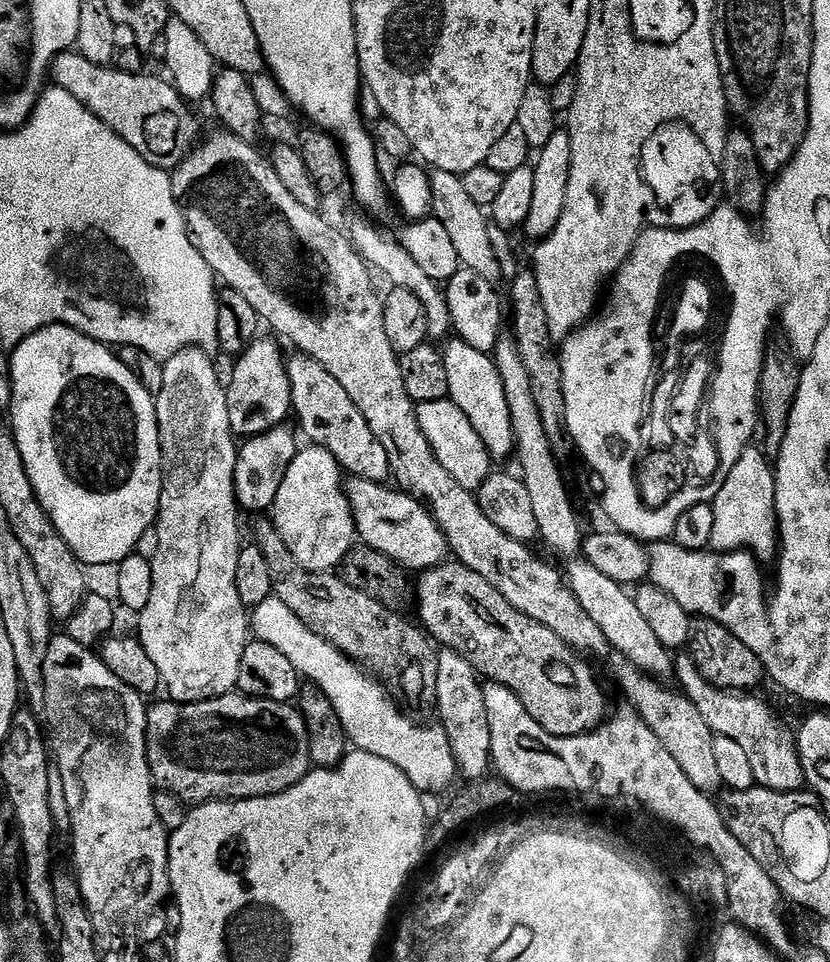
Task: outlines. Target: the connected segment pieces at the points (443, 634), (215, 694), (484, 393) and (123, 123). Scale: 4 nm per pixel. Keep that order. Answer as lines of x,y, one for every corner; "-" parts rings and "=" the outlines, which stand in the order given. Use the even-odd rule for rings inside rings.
445,562
439,568
429,568
427,572
419,577
419,580
414,588
414,596
418,601
418,608
420,604
419,623
426,629
428,635
432,637
437,645
459,652
468,659
485,681
501,684
509,688
522,702
522,706
526,706
530,718
534,718
534,722
538,722
538,726
542,726
547,732
555,736
585,736
588,732
596,731
597,728
605,723
606,717
609,715
608,700
604,697
604,692
600,689
600,684
596,681
596,676
592,673
591,666
586,661
579,660
576,657
579,655
570,645
562,642
562,638
558,638
558,634
554,634
554,630
550,630
546,625
534,622
534,618
514,610
514,606
510,606
510,602
506,602
506,598
502,598
502,594
498,594
498,590
494,590
494,586
490,586
490,582
486,582
486,578
482,578
482,574
474,574
474,570
470,570
465,564
459,562
=
187,348
163,361
166,374
166,386
162,386
159,396
155,397
156,417
160,427
160,445
164,451
164,493
160,499
160,515
154,528
154,537
160,542
160,549
152,560
154,570
154,594
150,598
150,606
139,613
140,644
150,654
150,659
158,665
171,699
177,704
203,704
206,700
218,700
221,696
229,695
240,683
240,671
244,665
244,652
250,643
250,612
239,597
238,572
239,558
242,551
240,544
241,509
236,503
236,458
238,455
238,440
230,426
230,410
228,409
228,393
225,385
220,385
220,376
212,365
207,351
202,348
=
452,338
443,345
444,361
446,362
446,378
450,378
451,400
458,410
470,418
470,426
478,430
493,461
500,462
516,451
516,439
510,418
510,406
506,406
506,390
502,378
498,374
495,359
482,350
474,350
465,340
=
69,50
54,58
50,69
53,85
78,98
110,130
134,146
155,168
174,170
191,154
200,136
200,124
192,117
189,105
167,79
122,73
115,66
90,62
79,50

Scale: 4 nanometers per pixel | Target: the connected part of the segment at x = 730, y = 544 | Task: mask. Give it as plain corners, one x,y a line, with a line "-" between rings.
750,446
728,469
728,477
711,501
714,510
714,534
711,547
717,552
746,551
759,553
760,543
777,535
778,532
778,484
774,479
774,464
764,457
764,452
757,446

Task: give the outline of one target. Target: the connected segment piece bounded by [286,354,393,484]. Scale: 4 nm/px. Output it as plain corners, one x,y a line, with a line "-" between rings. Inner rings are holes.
292,354
287,357
286,363
292,387
292,412
294,420
296,416
297,422
300,423
299,431
301,433
304,431
312,439
309,441
315,447
324,448
330,454
334,454
334,458
349,477
357,480
373,480
375,484
391,481
393,475
390,454
386,454
386,446
382,446
382,442
378,442
378,438
374,438
374,430
370,430
362,410
358,410
358,406
354,406
350,394
346,394
346,390
342,390
342,382
338,382
338,378
334,378
334,374
330,374
330,370
326,370
326,366
319,364
313,356

